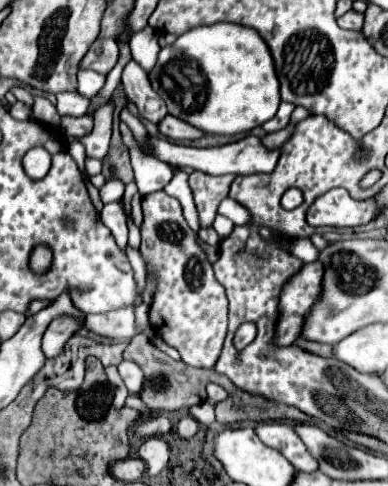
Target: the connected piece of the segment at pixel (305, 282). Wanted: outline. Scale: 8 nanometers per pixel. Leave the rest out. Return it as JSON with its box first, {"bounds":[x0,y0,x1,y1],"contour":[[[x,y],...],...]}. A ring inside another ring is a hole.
{"bounds":[277,262,323,346],"contour":[[[321,262],[305,264],[301,274],[291,278],[289,286],[285,286],[281,294],[281,322],[277,322],[277,342],[281,342],[281,346],[301,338],[303,322],[321,296],[323,274]]]}

